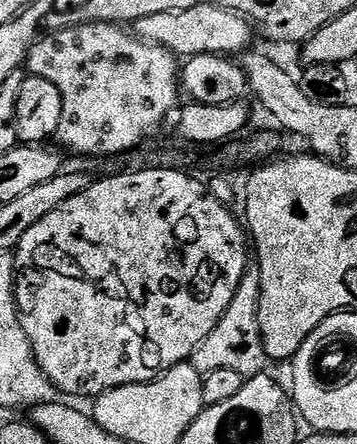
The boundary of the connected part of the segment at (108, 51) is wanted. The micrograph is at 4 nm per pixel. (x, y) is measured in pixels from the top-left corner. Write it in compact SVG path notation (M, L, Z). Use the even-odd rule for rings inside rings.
M112 22L84 25L70 25L38 38L25 57L25 66L32 77L51 80L63 96L63 120L59 120L56 141L61 141L60 145L66 151L86 154L85 158L90 160L127 153L150 141L148 138L178 109L179 62L172 52L162 46L143 42L130 31L129 35L124 25Z

